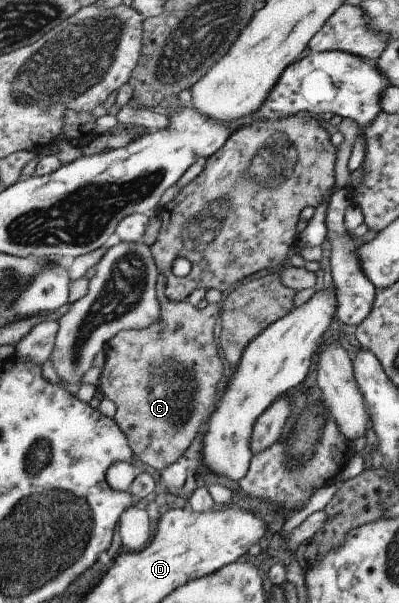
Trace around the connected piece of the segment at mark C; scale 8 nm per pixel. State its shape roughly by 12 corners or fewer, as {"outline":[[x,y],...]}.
{"outline":[[219,303],[108,339],[98,393],[142,463],[174,463],[215,404]]}

